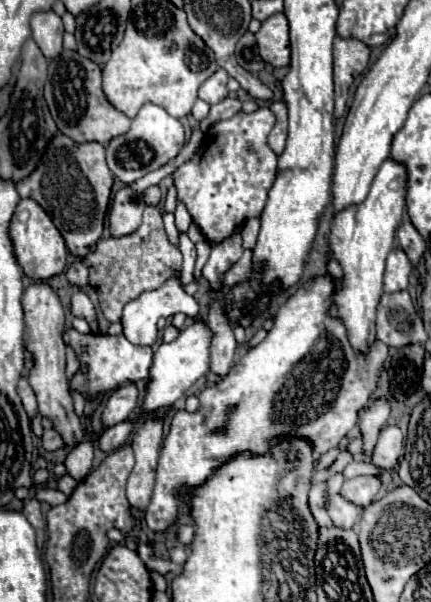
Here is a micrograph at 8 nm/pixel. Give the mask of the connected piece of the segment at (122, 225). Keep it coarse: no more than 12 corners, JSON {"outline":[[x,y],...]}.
{"outline":[[123,186],[109,208],[113,238],[133,234],[145,202]]}

